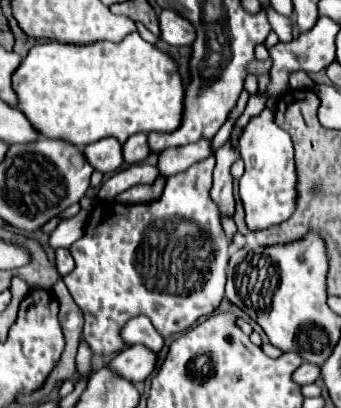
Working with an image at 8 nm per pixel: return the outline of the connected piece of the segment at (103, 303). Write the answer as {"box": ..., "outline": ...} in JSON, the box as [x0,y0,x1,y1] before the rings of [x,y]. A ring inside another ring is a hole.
{"box":[63,157,229,355],"outline":[[[207,157],[199,163],[195,163],[193,167],[189,167],[187,171],[183,173],[177,173],[173,177],[167,179],[167,189],[163,191],[163,197],[159,197],[157,201],[151,201],[151,203],[127,203],[127,207],[119,201],[99,201],[95,203],[95,207],[91,209],[91,215],[89,215],[89,221],[87,221],[87,227],[85,227],[85,233],[79,241],[75,241],[69,251],[75,259],[75,269],[63,277],[73,301],[79,305],[79,309],[83,311],[85,315],[85,327],[83,327],[83,339],[89,343],[91,351],[97,353],[97,355],[113,355],[113,353],[119,353],[123,349],[123,341],[119,337],[119,329],[127,323],[127,319],[131,317],[137,317],[137,315],[145,315],[151,319],[151,323],[157,327],[157,331],[161,333],[161,337],[171,337],[171,335],[177,335],[177,333],[183,333],[187,331],[199,317],[207,317],[211,315],[219,301],[223,299],[223,287],[225,287],[225,267],[229,263],[229,241],[223,233],[223,227],[221,227],[221,221],[219,221],[219,211],[217,207],[213,205],[211,197],[209,197],[209,189],[211,189],[211,173],[213,173],[213,165],[215,165],[215,157]]]}

